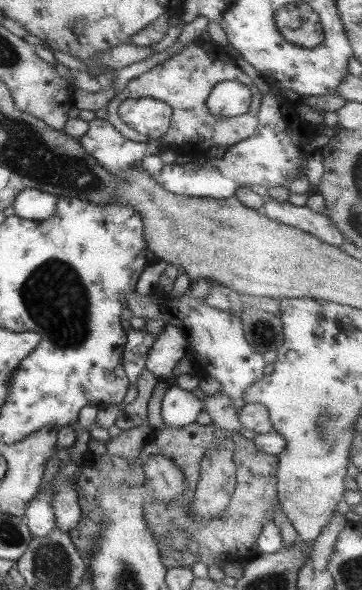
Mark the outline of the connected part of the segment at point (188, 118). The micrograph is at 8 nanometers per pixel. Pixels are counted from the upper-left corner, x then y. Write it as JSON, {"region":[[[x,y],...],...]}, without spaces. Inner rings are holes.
{"region":[[[185,47],[155,67],[149,69],[146,73],[131,79],[123,91],[106,105],[107,121],[127,140],[138,143],[147,143],[146,137],[140,135],[133,129],[129,129],[118,116],[118,107],[122,101],[131,98],[148,97],[159,101],[164,101],[171,109],[170,127],[157,139],[162,147],[174,149],[183,143],[201,143],[205,149],[210,147],[215,152],[224,151],[235,143],[247,139],[257,127],[257,110],[260,106],[261,95],[251,79],[244,75],[235,63],[223,63],[219,59],[207,59],[203,55],[203,49],[199,47]],[[221,81],[237,81],[243,83],[250,92],[250,107],[247,113],[235,117],[221,117],[220,115],[211,115],[206,108],[205,100],[215,86],[215,83]]]}

